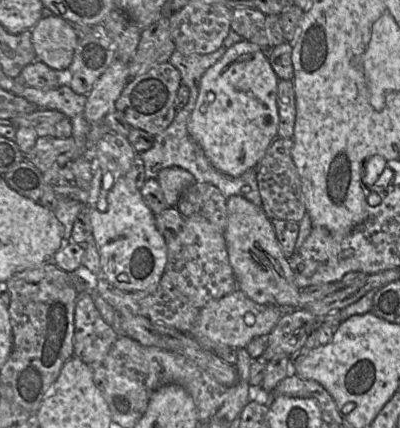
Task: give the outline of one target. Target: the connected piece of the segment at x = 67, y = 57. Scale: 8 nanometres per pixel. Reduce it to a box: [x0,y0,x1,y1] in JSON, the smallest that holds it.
[31,16,78,72]

